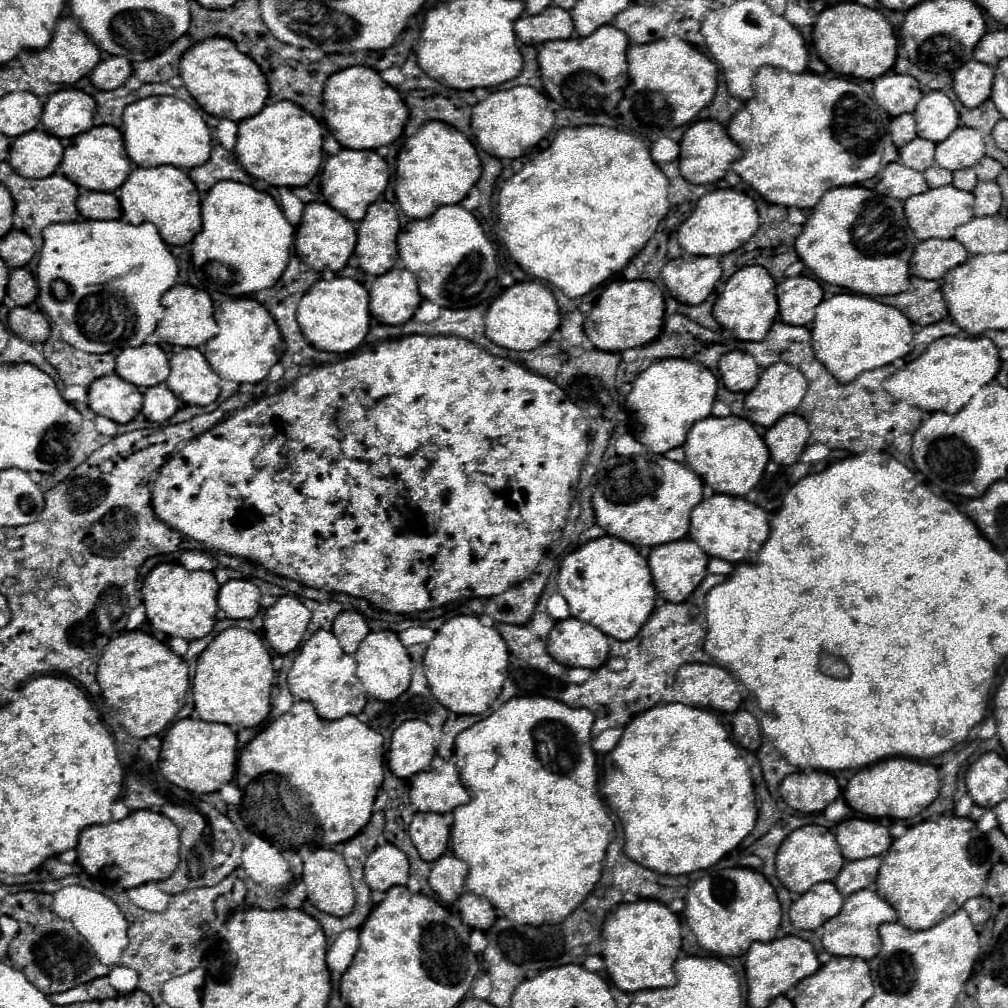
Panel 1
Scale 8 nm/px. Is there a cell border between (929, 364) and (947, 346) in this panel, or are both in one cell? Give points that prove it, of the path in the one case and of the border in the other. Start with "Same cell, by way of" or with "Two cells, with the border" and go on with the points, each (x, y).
Same cell, by way of (928, 363)

